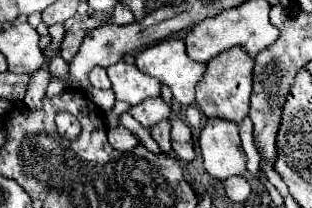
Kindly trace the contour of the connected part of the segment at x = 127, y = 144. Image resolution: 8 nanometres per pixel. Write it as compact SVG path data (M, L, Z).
M119 126L115 130L109 130L109 142L111 142L111 146L115 150L121 150L121 152L129 152L135 146L141 144L139 138L133 132L129 132L125 126Z

